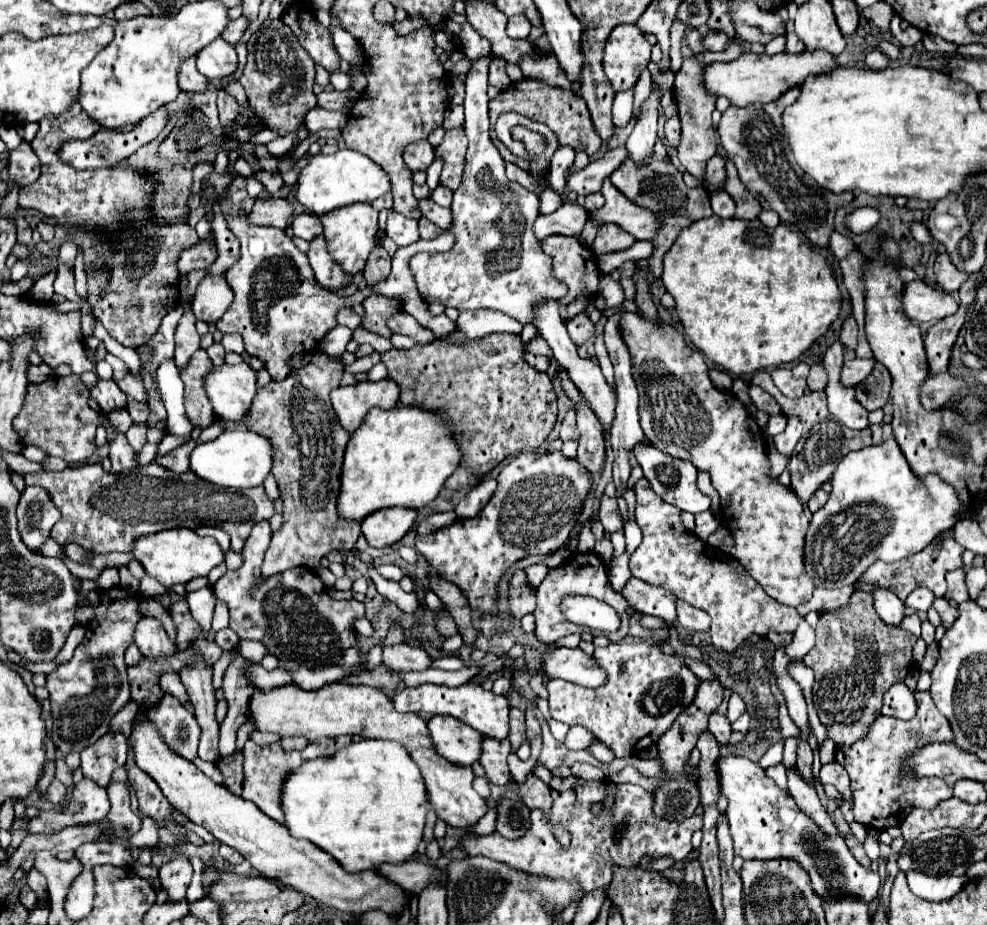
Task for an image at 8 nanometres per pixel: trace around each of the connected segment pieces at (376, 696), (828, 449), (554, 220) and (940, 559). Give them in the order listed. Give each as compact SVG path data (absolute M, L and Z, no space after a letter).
M334 683L316 691L304 691L296 685L282 685L270 691L254 691L248 703L248 721L256 725L262 733L276 733L280 737L304 735L308 741L318 737L338 737L338 735L364 735L366 739L384 739L398 741L406 747L410 757L418 763L424 777L428 801L436 815L452 827L474 825L486 811L486 801L472 789L474 773L472 767L462 767L448 763L438 757L430 737L426 721L416 713L398 713L394 711L388 697L368 685L350 685Z
M760 371L760 373L752 375L752 379L750 379L748 383L750 383L750 385L758 385L758 387L762 387L766 393L770 393L770 395L776 399L776 403L780 403L784 415L796 415L796 417L800 417L802 423L804 423L804 435L802 435L802 439L798 441L798 447L794 449L794 455L792 455L790 465L788 465L788 471L792 473L792 483L790 483L790 485L792 485L794 493L798 495L798 499L800 499L802 503L806 503L806 501L812 497L812 493L814 493L824 481L828 481L828 479L832 477L832 473L834 473L838 461L840 461L848 451L858 451L858 449L864 449L864 447L872 445L872 431L870 431L870 427L866 427L866 429L862 429L862 431L850 431L848 427L842 427L842 423L838 423L838 421L830 415L830 411L828 411L828 407L826 407L826 393L824 393L824 391L814 391L814 393L810 393L810 395L802 395L800 399L788 399L788 397L784 397L784 395L774 387L774 383L772 383L772 379L770 379L770 373L766 373L766 371Z
M562 203L562 207L558 207L558 211L550 213L550 215L542 215L534 221L534 235L536 239L544 239L546 235L552 233L560 233L560 235L572 235L578 237L588 221L590 213L578 205L578 203Z
M946 531L942 535L942 549L938 553L934 553L934 545L928 545L918 555L912 555L910 559L902 559L898 563L880 563L878 561L862 575L862 587L858 587L858 589L870 593L870 587L886 587L888 591L892 591L896 597L900 597L904 601L916 587L928 587L936 597L942 597L946 593L944 575L948 571L962 567L962 561L960 561L962 551L964 549L958 543L954 543L954 539L952 539L952 531Z

